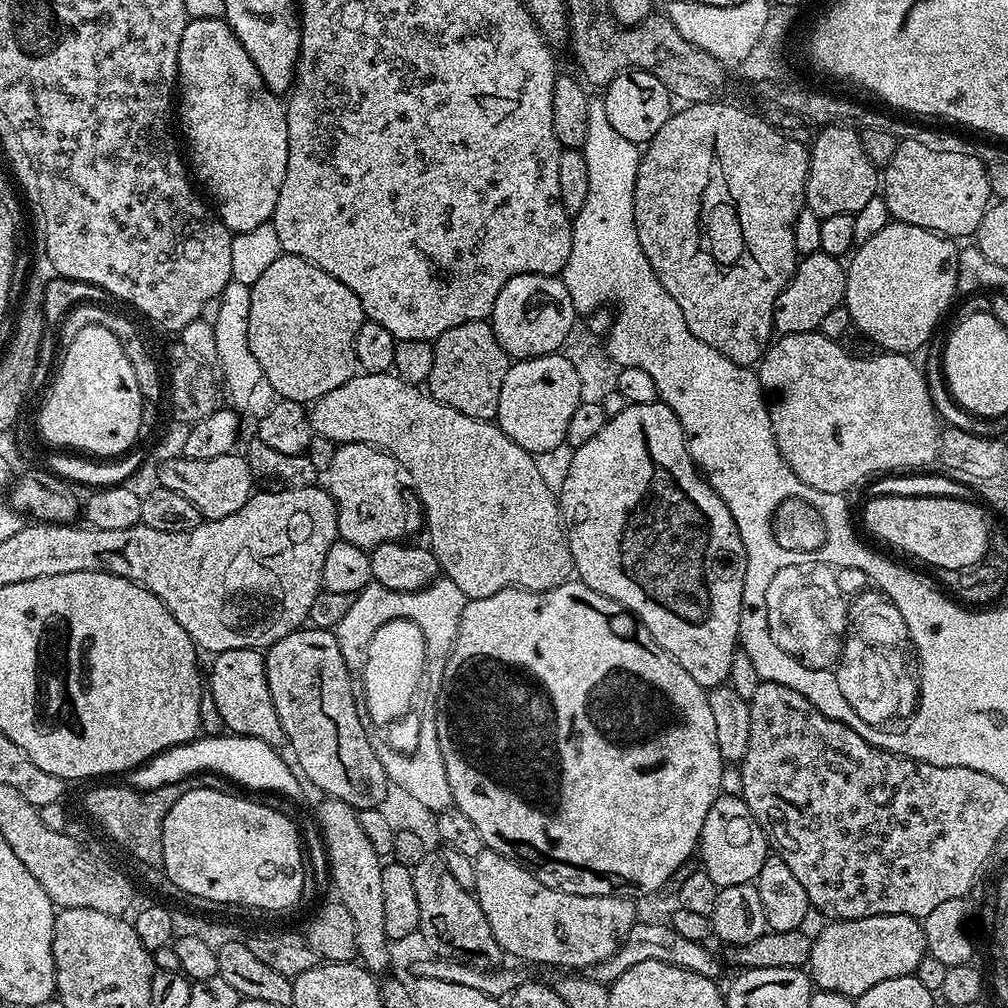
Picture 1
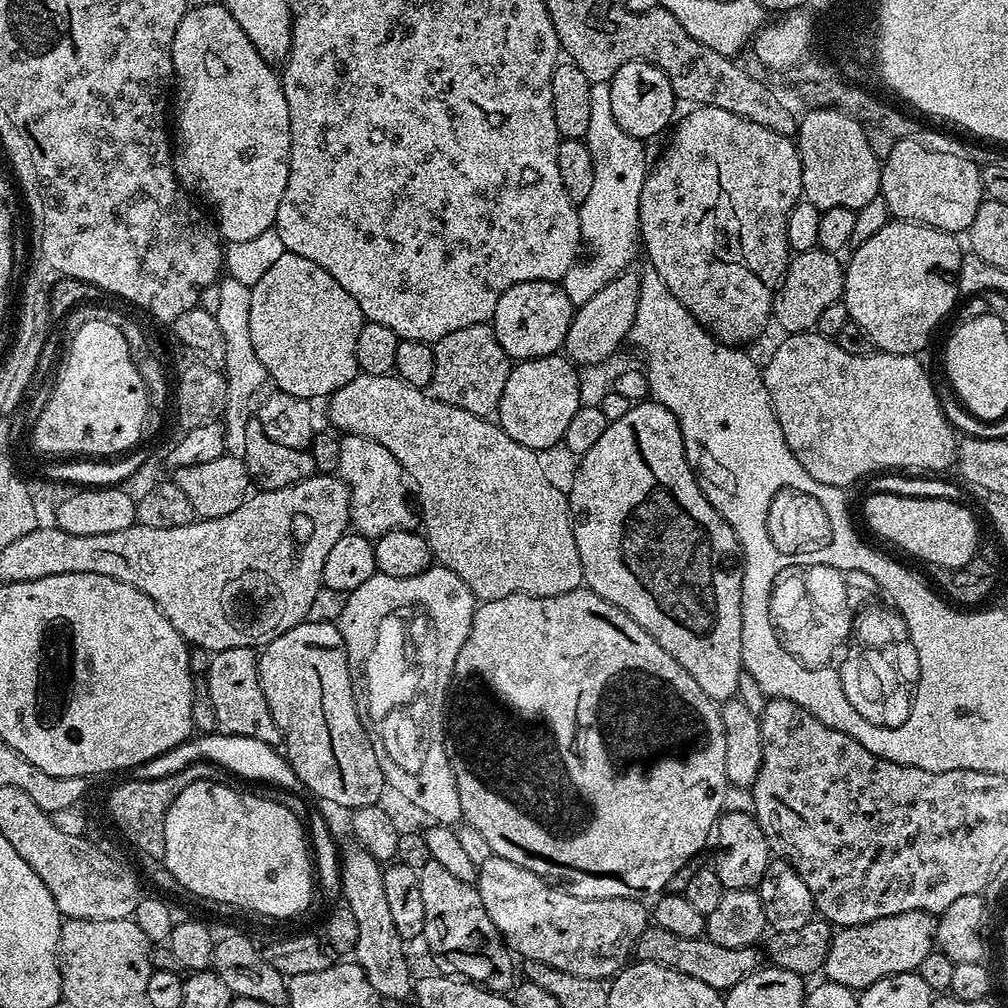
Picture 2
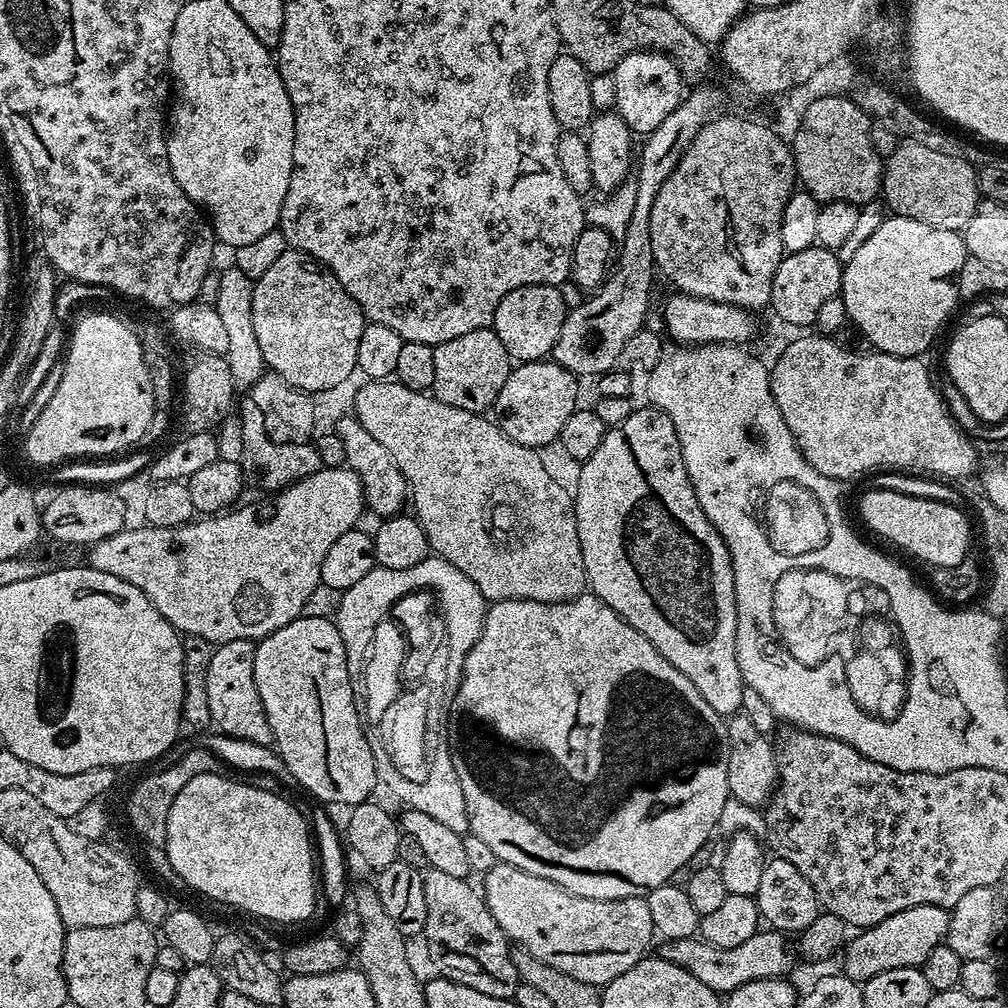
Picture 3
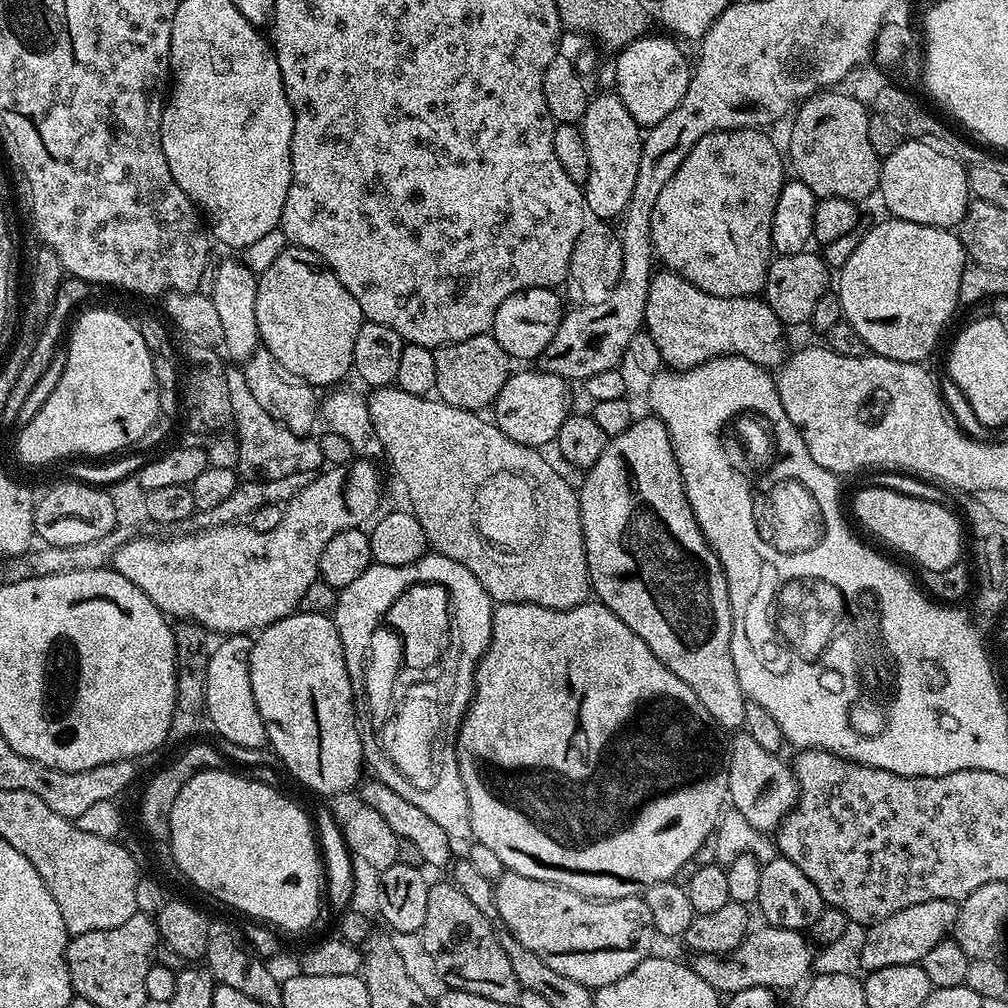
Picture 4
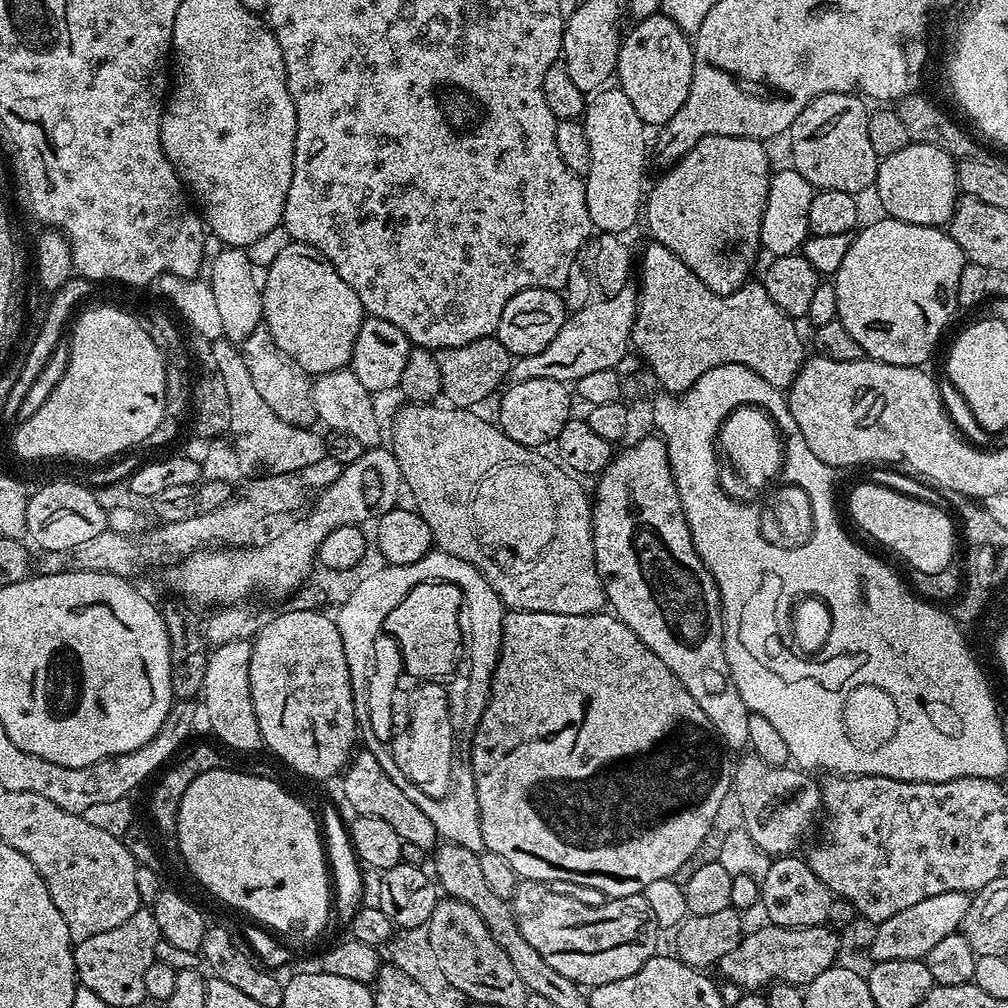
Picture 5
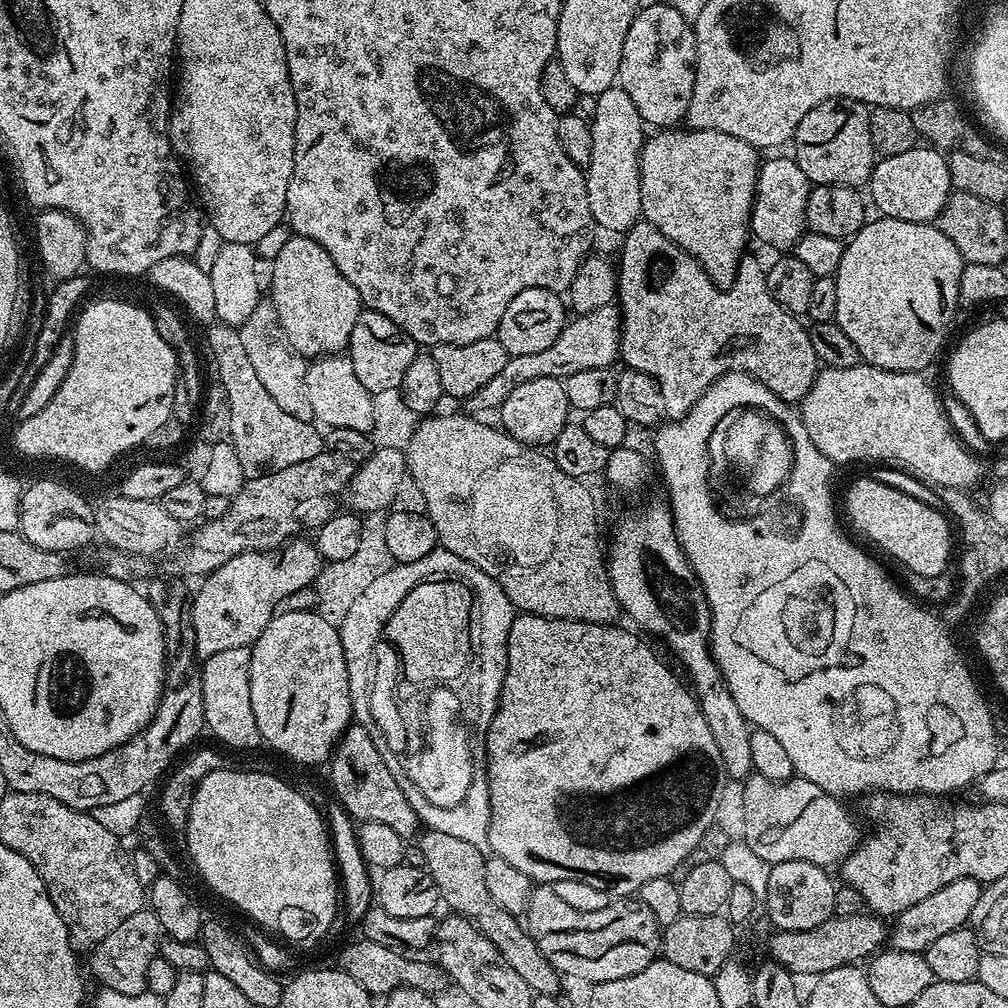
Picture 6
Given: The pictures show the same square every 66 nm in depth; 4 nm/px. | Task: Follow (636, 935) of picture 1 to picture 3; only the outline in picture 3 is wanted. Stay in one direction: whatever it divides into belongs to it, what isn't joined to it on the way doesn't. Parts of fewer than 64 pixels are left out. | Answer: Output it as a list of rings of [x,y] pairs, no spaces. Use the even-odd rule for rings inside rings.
[[[757,930],[753,936],[746,938],[746,942],[741,942],[739,946],[714,946],[696,936],[691,936],[677,940],[664,940],[661,948],[658,949],[658,955],[661,960],[674,962],[674,966],[682,966],[682,970],[694,974],[694,978],[698,978],[698,982],[702,982],[702,986],[710,986],[710,990],[714,990],[718,994],[727,994],[738,990],[738,986],[746,986],[746,982],[787,977],[789,975],[787,972],[792,968],[794,952],[793,949],[792,952],[788,949],[788,944],[784,940],[787,940],[785,933],[775,930]]]

